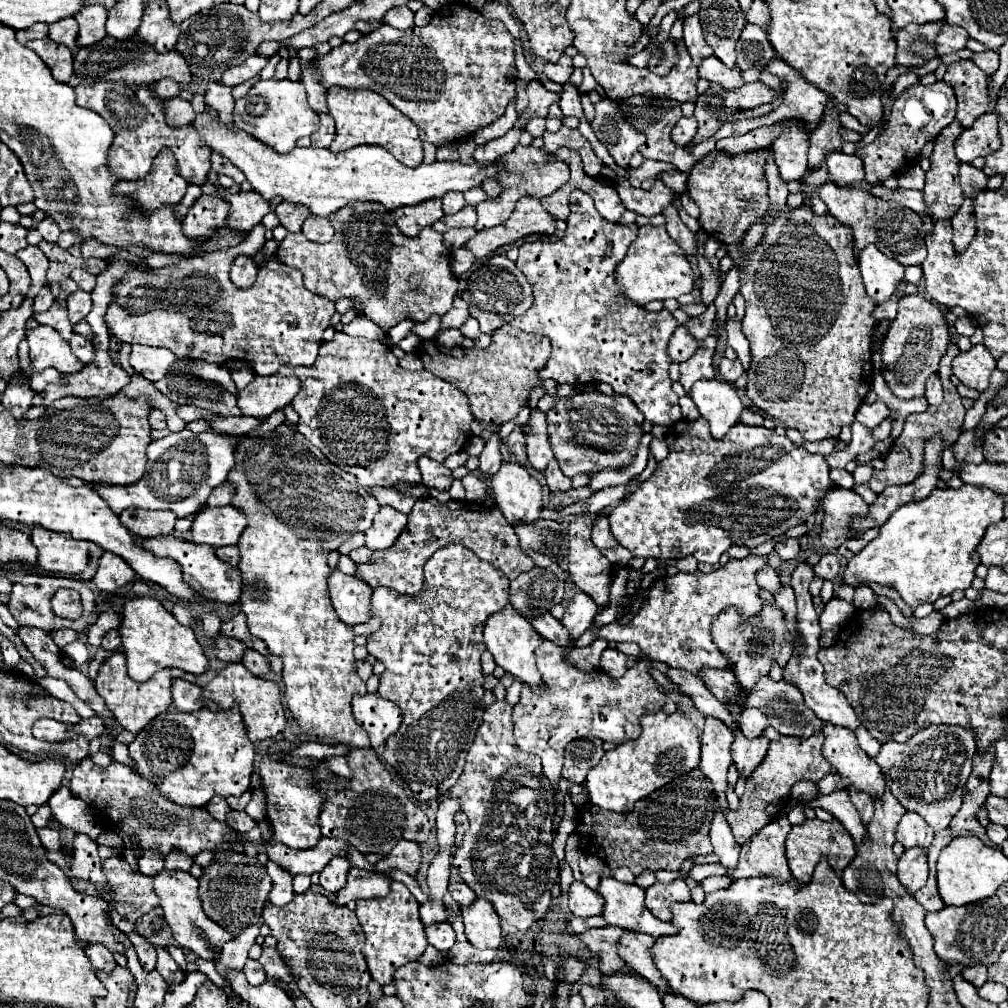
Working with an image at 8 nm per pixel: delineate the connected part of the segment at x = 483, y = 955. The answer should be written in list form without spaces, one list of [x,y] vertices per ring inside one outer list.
[[[449,899],[449,901],[445,901],[445,903],[449,903],[453,911],[457,911],[457,919],[453,921],[453,925],[455,925],[453,929],[455,929],[455,933],[457,933],[457,941],[455,941],[455,945],[449,949],[447,957],[449,957],[453,963],[459,963],[459,965],[465,965],[465,963],[491,963],[491,961],[495,961],[495,959],[497,959],[497,951],[479,951],[479,949],[475,949],[475,947],[467,941],[467,937],[465,937],[465,933],[463,933],[463,921],[461,921],[461,915],[459,915],[461,907],[459,907],[453,899]]]

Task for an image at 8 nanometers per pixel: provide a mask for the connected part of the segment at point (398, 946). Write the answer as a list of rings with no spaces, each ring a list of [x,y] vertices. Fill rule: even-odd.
[[[393,881],[385,897],[357,901],[355,913],[367,935],[367,941],[363,945],[363,955],[367,959],[371,977],[381,985],[389,985],[393,981],[393,973],[397,971],[397,967],[409,961],[417,961],[419,955],[425,951],[427,937],[425,937],[425,927],[419,921],[419,903],[403,883]]]

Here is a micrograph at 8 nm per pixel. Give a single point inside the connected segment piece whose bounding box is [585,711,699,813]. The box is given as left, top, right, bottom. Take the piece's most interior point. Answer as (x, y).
(667, 748)

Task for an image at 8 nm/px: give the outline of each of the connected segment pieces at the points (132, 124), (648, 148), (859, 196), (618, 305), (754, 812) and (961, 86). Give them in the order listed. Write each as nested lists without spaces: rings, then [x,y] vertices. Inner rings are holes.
[[[83,81],[75,85],[75,95],[77,95],[75,101],[79,107],[87,107],[99,113],[119,137],[119,141],[113,141],[113,149],[123,149],[125,157],[109,157],[109,169],[121,181],[131,181],[131,179],[139,179],[147,175],[155,155],[163,147],[169,147],[175,153],[179,163],[179,175],[187,183],[201,185],[207,179],[211,169],[211,163],[209,163],[211,149],[193,129],[193,125],[183,125],[179,129],[167,125],[165,101],[155,95],[151,83],[127,87],[125,83],[113,83],[113,81],[91,81],[91,83]]]
[[[633,95],[633,97],[627,97],[627,99],[621,99],[621,105],[623,105],[623,113],[633,113],[633,127],[637,131],[645,133],[645,137],[647,137],[645,145],[639,147],[639,153],[645,159],[673,163],[677,167],[677,171],[681,171],[681,173],[691,171],[691,167],[697,163],[695,157],[687,149],[671,143],[671,129],[681,119],[679,101],[667,99],[667,97],[655,97],[655,95]]]
[[[831,181],[819,187],[819,195],[821,195],[823,203],[827,205],[829,213],[837,221],[841,221],[853,229],[855,251],[861,251],[861,247],[873,243],[875,247],[879,247],[879,251],[883,251],[887,257],[899,261],[905,267],[907,265],[921,265],[925,261],[927,233],[923,229],[921,217],[917,213],[911,213],[911,209],[903,209],[903,205],[899,205],[899,203],[887,203],[883,199],[877,199],[871,193],[863,191],[861,187],[853,187],[853,185],[839,187]]]
[[[583,191],[571,193],[571,215],[567,219],[567,235],[559,241],[543,239],[519,247],[517,265],[531,283],[535,301],[531,309],[515,317],[511,325],[519,327],[521,331],[541,333],[551,339],[551,355],[545,367],[539,371],[539,379],[553,379],[557,383],[567,383],[573,387],[601,381],[609,383],[615,393],[631,397],[631,401],[637,405],[637,409],[641,409],[647,421],[655,425],[673,425],[681,421],[681,409],[679,397],[671,389],[673,381],[667,373],[671,359],[665,351],[679,323],[665,309],[651,313],[637,307],[623,295],[615,281],[615,267],[623,261],[629,245],[635,241],[637,231],[637,225],[619,225],[605,221],[595,209],[591,197],[587,197]]]
[[[815,733],[809,739],[781,737],[779,741],[769,743],[769,749],[767,749],[763,763],[759,765],[759,769],[755,769],[755,773],[751,775],[751,781],[747,781],[747,789],[745,789],[745,795],[741,797],[739,811],[727,813],[727,821],[733,829],[733,835],[737,835],[739,845],[743,845],[767,821],[771,821],[771,817],[765,813],[765,807],[775,803],[775,801],[787,799],[791,793],[791,787],[797,781],[801,781],[801,779],[819,781],[821,777],[827,775],[827,771],[831,769],[831,763],[821,755],[821,747],[823,747],[823,733]]]
[[[961,59],[949,65],[943,81],[955,89],[957,121],[961,121],[963,127],[971,127],[977,117],[987,112],[989,76],[973,61]]]

